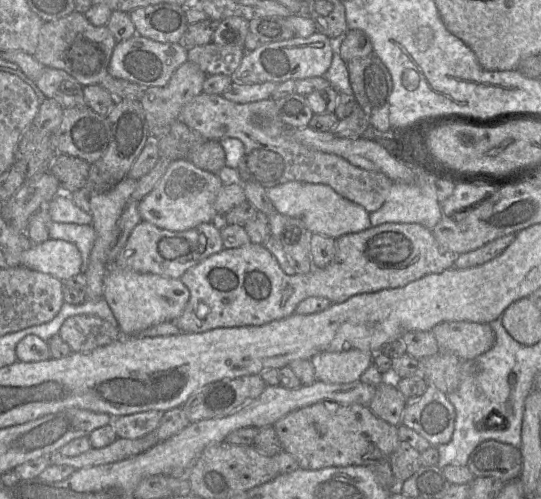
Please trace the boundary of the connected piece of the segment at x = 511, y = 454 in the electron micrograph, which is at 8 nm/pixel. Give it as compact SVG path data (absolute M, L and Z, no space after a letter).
M486 440L474 448L466 466L475 478L494 477L507 483L518 479L521 474L521 449L496 440Z

